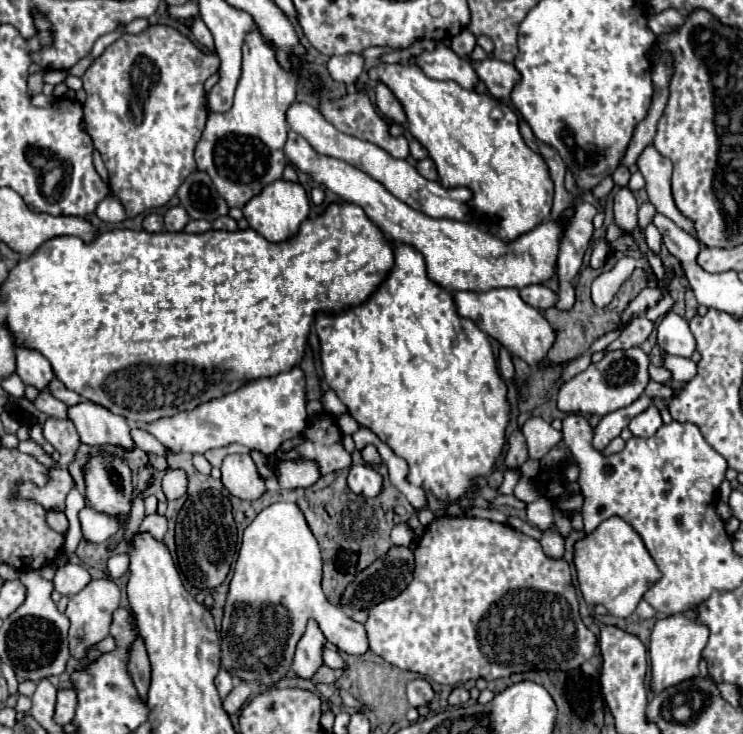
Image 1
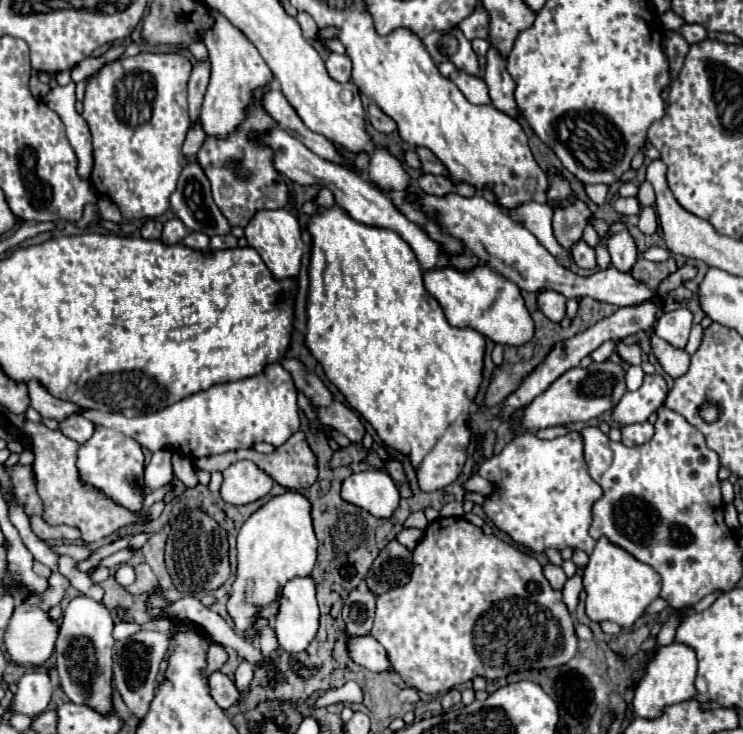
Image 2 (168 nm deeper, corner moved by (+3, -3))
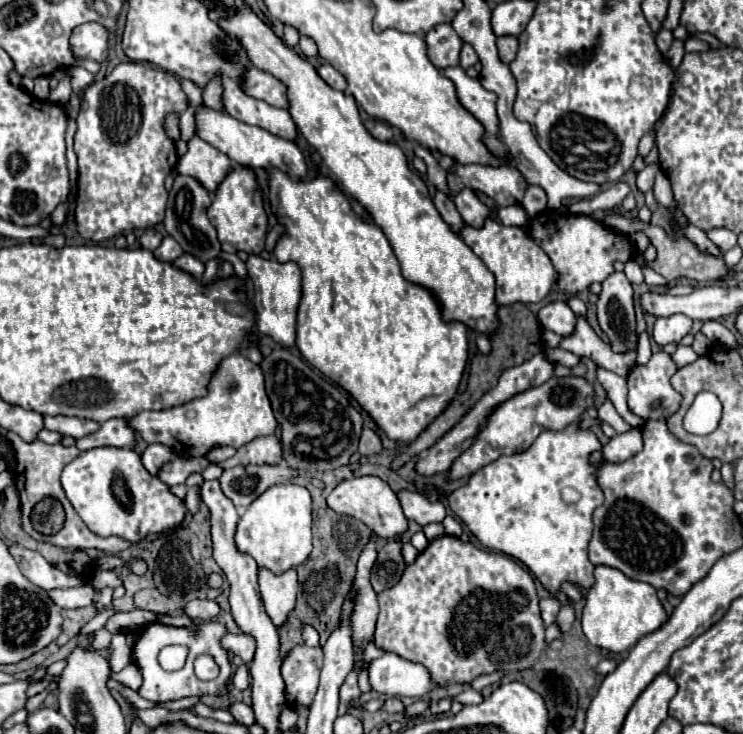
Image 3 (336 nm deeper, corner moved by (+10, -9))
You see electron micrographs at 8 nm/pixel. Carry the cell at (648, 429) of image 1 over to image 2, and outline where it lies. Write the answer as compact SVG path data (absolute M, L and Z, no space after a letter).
M639 422L639 424L631 424L631 426L623 426L623 444L625 446L635 446L635 444L645 444L651 440L653 436L653 424L651 422Z

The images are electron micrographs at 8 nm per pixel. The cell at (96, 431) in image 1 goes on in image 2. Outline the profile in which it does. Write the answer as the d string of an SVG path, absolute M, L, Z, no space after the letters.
M95 426L93 436L79 446L77 468L87 484L103 490L127 510L137 512L143 506L143 452L135 438L127 438L121 432L105 426Z

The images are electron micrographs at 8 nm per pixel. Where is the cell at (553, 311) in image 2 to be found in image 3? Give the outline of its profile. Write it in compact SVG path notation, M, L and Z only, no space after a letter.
M552 302L538 312L542 328L556 332L558 336L572 336L576 330L576 314L566 302Z

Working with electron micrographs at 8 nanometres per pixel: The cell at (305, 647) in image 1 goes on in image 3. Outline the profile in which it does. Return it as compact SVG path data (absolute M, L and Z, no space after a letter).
M258 568L258 584L270 620L274 622L274 626L282 626L296 604L296 570L290 568L282 574L274 574L268 568Z

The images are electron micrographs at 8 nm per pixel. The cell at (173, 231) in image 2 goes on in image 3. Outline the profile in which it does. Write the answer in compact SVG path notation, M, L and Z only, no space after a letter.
M166 236L162 240L162 244L154 250L154 256L158 260L164 260L164 262L174 262L176 256L180 256L180 254L182 254L182 248L180 248L180 244L172 236Z

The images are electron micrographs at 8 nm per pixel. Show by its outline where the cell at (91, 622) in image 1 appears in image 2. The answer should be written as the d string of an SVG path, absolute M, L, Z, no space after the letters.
M91 596L73 598L63 610L61 632L55 644L57 672L61 688L75 704L87 704L99 712L109 712L111 702L111 650L113 650L113 614L111 610Z

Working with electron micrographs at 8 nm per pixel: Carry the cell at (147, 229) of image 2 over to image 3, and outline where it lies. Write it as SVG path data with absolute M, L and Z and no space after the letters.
M148 228L148 230L140 236L140 244L142 244L142 248L146 248L146 250L156 250L156 248L160 246L160 240L162 240L162 234L156 232L154 228Z

